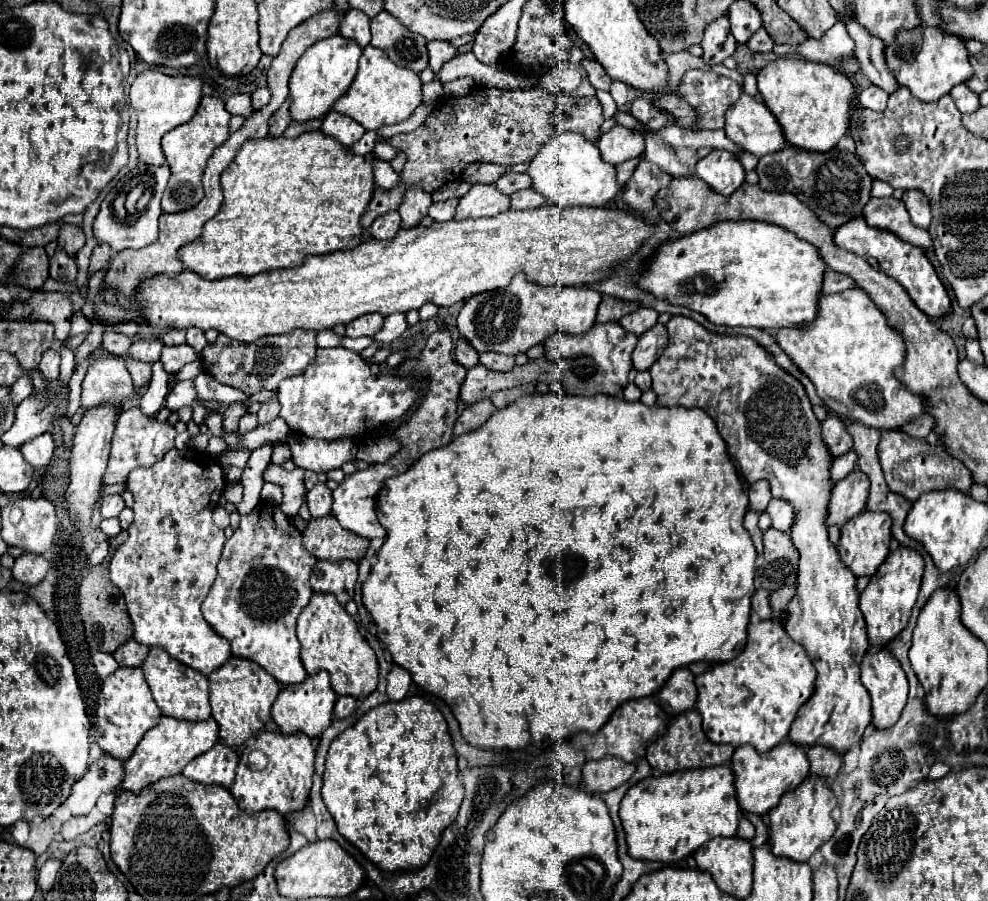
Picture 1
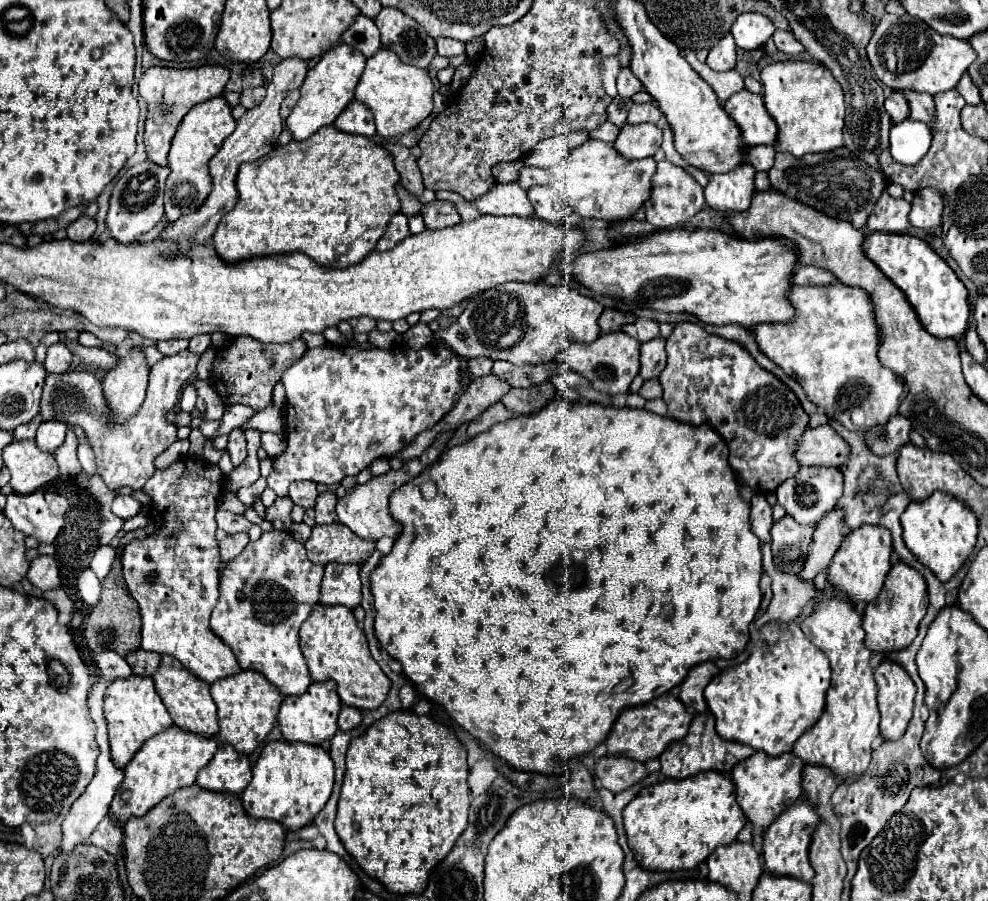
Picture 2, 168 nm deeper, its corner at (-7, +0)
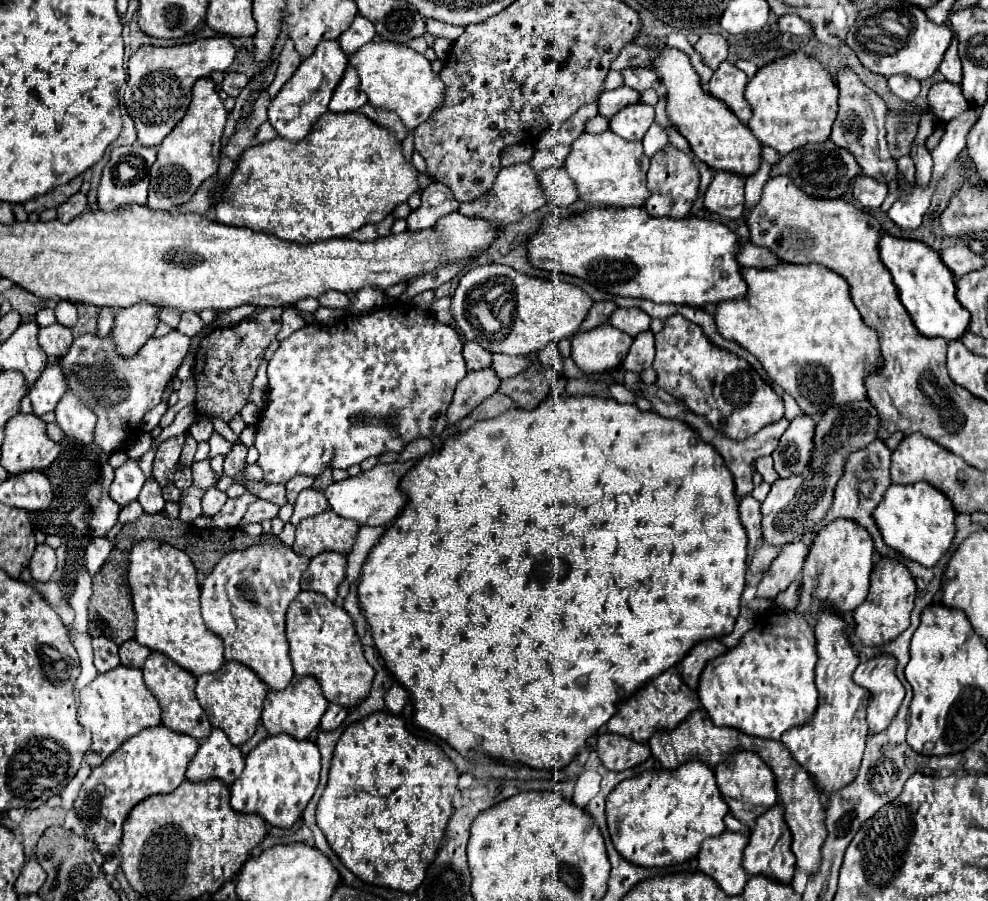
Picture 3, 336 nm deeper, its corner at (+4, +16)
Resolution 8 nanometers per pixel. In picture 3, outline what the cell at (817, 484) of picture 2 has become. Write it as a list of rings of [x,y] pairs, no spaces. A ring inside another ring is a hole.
[[[806,414],[796,416],[788,430],[782,434],[774,458],[774,468],[780,478],[798,476],[810,462],[814,436],[814,420]]]

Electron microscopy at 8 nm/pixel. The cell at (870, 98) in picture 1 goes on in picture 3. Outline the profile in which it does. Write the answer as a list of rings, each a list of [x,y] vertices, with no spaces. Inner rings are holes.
[[[892,76],[888,78],[888,88],[902,100],[912,102],[920,94],[920,80],[912,76]]]

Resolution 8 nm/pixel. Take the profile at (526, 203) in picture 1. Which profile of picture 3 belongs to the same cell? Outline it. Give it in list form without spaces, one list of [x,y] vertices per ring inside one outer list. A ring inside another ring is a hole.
[[[558,166],[546,168],[540,172],[540,186],[550,196],[550,202],[554,206],[566,208],[578,198],[576,186],[572,184],[570,176],[566,174],[564,168],[558,168]]]

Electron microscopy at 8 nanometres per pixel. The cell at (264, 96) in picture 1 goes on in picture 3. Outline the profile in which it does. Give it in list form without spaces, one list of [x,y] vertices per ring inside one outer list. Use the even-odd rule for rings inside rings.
[[[228,72],[226,76],[224,76],[224,82],[222,82],[222,90],[228,94],[228,96],[232,96],[232,98],[238,98],[238,94],[242,92],[242,88],[248,84],[248,76],[244,76],[244,74],[240,74],[240,72]]]

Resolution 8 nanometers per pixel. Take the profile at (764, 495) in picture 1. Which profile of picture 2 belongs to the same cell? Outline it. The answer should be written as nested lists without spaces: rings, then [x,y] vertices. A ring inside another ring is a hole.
[[[755,494],[751,498],[751,526],[753,532],[759,536],[761,542],[769,542],[769,530],[773,526],[771,520],[771,504],[767,502],[767,498],[763,494]]]

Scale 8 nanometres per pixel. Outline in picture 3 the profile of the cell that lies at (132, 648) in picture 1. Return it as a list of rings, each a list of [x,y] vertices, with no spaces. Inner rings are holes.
[[[128,640],[120,646],[120,664],[122,666],[142,668],[142,664],[148,656],[150,656],[150,648],[140,646],[136,640]]]

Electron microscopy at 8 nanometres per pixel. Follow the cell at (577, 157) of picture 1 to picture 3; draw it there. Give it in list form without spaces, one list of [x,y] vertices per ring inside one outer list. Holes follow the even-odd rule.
[[[610,130],[602,134],[580,134],[566,158],[566,172],[574,180],[580,200],[588,206],[642,206],[650,196],[646,188],[648,166],[650,158],[644,156],[642,142],[628,142]]]

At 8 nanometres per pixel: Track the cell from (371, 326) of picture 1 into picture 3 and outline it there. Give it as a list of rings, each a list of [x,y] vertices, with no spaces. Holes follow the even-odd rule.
[[[324,292],[324,296],[318,298],[320,306],[328,306],[328,308],[346,308],[350,298],[348,294],[342,294],[342,292]]]

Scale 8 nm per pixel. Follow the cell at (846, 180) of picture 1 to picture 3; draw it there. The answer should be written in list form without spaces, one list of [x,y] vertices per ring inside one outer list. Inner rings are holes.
[[[826,140],[822,144],[806,144],[804,148],[784,156],[782,162],[778,166],[772,166],[772,172],[770,172],[770,176],[780,176],[780,174],[790,176],[810,196],[842,198],[844,192],[850,192],[852,180],[860,174],[860,166],[854,160],[854,156],[848,154],[848,150],[838,148],[832,140]]]

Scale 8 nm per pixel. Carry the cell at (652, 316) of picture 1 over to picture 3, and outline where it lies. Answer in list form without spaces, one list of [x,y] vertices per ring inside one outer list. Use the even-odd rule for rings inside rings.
[[[616,308],[616,312],[610,316],[610,324],[626,334],[630,334],[632,338],[636,338],[636,334],[644,332],[650,328],[650,316],[644,314],[640,308]]]

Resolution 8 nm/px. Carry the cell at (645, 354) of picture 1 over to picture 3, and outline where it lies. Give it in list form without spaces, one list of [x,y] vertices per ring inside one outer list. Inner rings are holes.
[[[646,330],[634,338],[630,352],[624,360],[624,370],[640,374],[642,370],[652,366],[652,360],[654,360],[654,334]]]

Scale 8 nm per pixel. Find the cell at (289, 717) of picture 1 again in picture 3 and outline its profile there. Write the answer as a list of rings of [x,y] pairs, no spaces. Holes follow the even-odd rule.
[[[294,676],[288,688],[284,690],[270,690],[264,702],[262,710],[262,724],[268,730],[268,734],[288,734],[296,740],[304,740],[310,736],[314,728],[318,728],[320,718],[324,716],[328,708],[328,700],[322,694],[318,680],[312,676]]]

